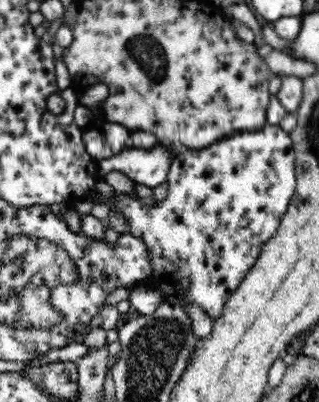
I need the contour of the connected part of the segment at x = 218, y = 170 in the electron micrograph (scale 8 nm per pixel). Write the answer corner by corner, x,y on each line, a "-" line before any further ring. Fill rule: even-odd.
266,122
259,131
235,133
235,135
231,135
227,139
203,146
203,149
196,148
195,150
181,151
171,162
166,182
168,183
168,193
157,204
148,205
146,201
137,198
135,194
118,192
115,193
114,198
105,200
114,205
115,211
121,213
126,218
130,234
140,241
145,242
147,248
149,248
149,254
151,254
151,275
143,280
145,284
163,292
163,303
167,302
171,305
183,306
189,302
195,302
195,304
199,304
209,314
209,318
214,320
223,311
223,306
227,298
239,287
247,272
257,261
263,244
269,241
277,232
283,214
291,201
291,197
293,197
296,186
296,173
292,139
290,138
290,134
285,132
279,124
275,125

